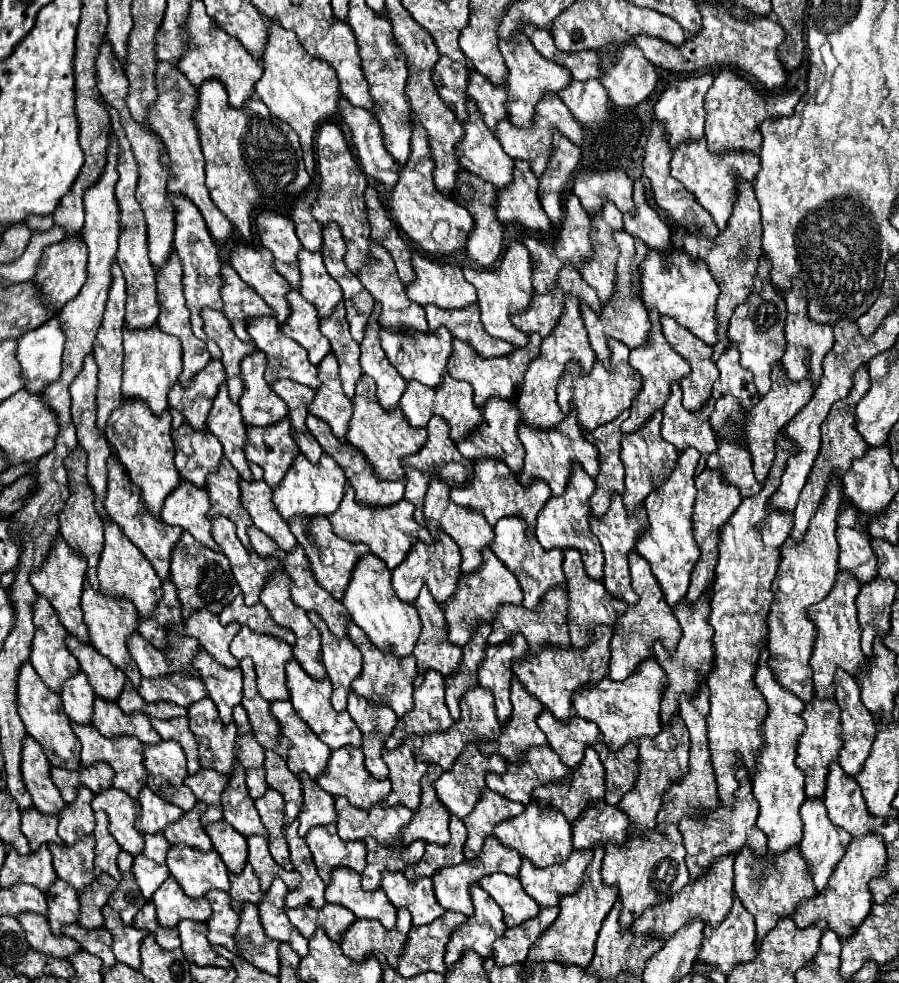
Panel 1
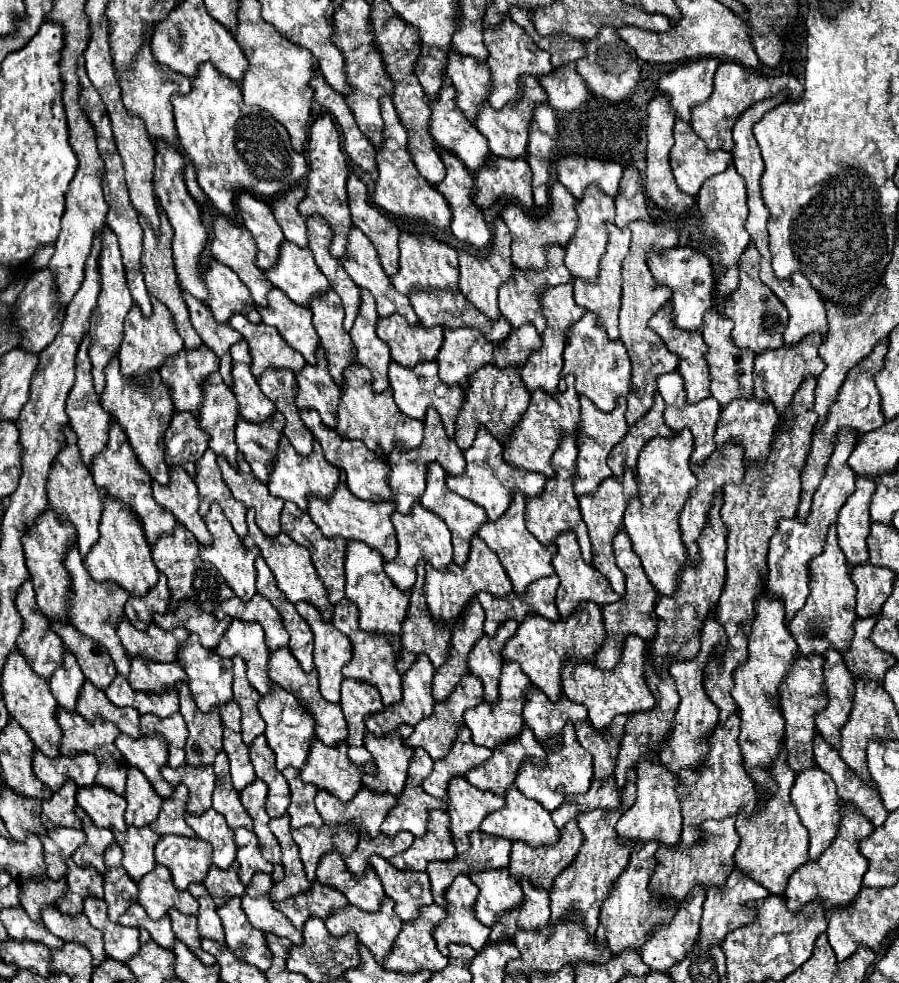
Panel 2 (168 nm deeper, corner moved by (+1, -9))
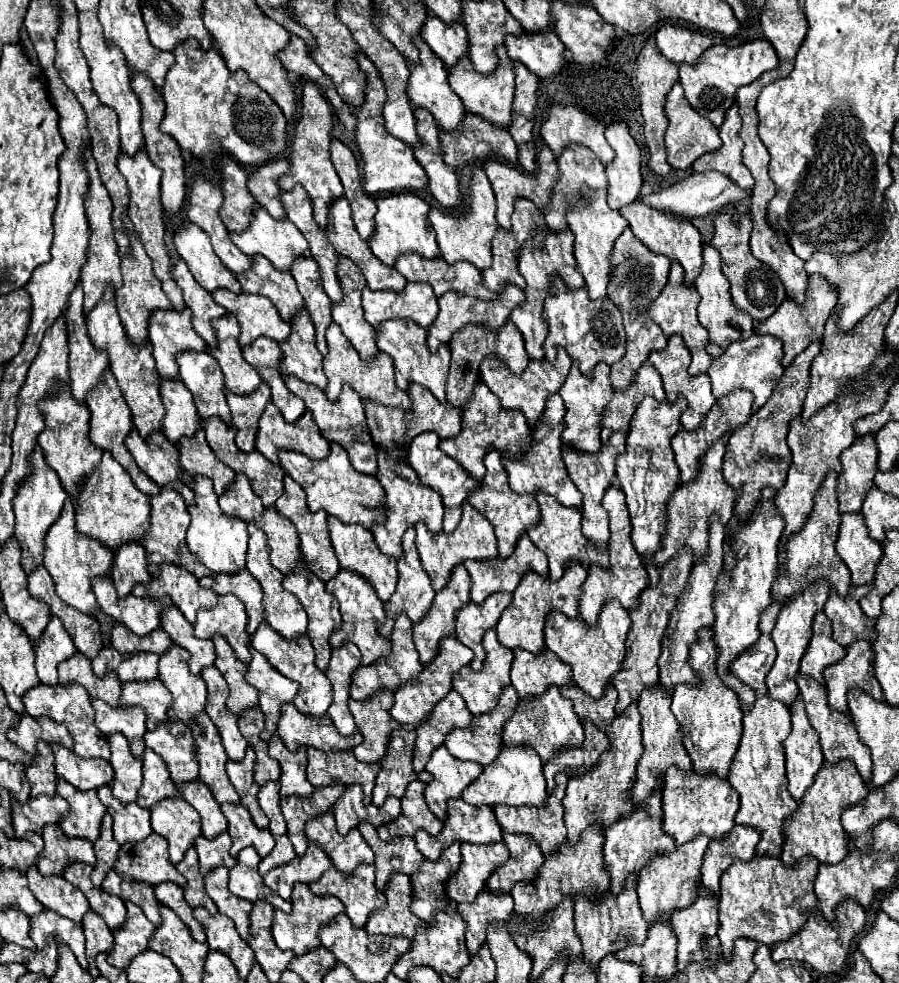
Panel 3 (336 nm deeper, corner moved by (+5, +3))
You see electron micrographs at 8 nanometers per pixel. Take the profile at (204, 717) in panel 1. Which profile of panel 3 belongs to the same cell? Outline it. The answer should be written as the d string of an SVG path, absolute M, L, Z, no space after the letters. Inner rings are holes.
M171 643L171 647L159 657L159 681L171 691L173 701L169 707L169 717L189 723L197 713L205 711L207 685L201 677L195 677L187 665L189 653Z

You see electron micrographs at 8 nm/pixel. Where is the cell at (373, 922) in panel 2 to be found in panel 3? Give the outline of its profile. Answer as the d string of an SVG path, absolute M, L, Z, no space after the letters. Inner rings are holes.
M359 865L355 873L339 873L339 869L331 867L309 887L315 895L335 895L341 899L345 913L357 927L363 927L373 911L385 907L383 893L375 889L373 865Z

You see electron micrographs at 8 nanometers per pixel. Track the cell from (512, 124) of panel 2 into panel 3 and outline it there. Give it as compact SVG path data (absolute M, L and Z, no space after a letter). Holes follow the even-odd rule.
M501 45L499 49L495 49L497 57L499 57L499 69L495 69L495 73L491 73L491 77L481 77L481 73L475 73L471 61L465 57L463 61L459 61L459 65L455 65L455 69L447 69L447 79L451 89L459 95L463 107L469 113L481 115L487 121L507 127L511 123L511 103L513 103L513 89L515 89L515 73L513 73L513 61L507 55L507 49Z

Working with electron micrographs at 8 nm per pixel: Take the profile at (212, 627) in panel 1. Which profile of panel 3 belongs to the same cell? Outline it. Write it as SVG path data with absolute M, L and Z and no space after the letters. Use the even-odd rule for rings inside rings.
M159 565L157 577L151 577L149 583L139 583L133 587L133 593L139 597L161 597L169 595L173 605L181 609L189 623L195 623L199 607L211 609L217 603L213 589L201 587L197 577L191 577L181 565Z

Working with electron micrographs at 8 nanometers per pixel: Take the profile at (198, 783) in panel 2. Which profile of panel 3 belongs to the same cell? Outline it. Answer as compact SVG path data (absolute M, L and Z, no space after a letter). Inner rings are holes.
M161 721L161 725L157 725L155 731L147 731L143 739L149 749L163 757L175 783L199 777L193 737L187 735L187 725L181 721Z

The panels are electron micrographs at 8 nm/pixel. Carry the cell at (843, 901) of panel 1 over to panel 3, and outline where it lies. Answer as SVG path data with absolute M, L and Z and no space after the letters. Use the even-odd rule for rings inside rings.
M851 761L823 763L819 773L815 775L813 785L803 795L797 811L783 825L783 863L795 865L797 859L805 855L811 855L821 863L839 863L849 853L847 835L841 825L843 807L859 803L867 793L869 789L863 785L863 777L859 777L859 771L855 769L855 765L851 765Z

